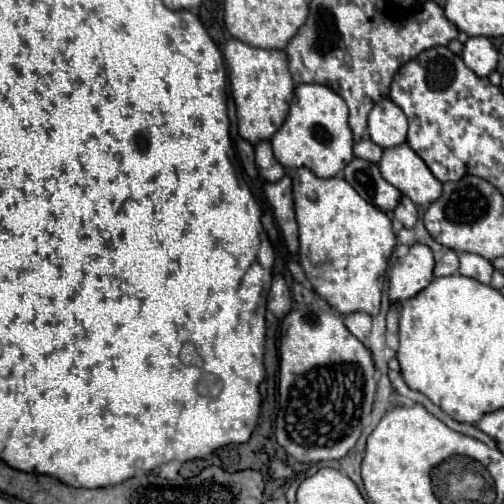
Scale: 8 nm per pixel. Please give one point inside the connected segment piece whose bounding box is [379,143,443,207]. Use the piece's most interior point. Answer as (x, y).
(400, 165)

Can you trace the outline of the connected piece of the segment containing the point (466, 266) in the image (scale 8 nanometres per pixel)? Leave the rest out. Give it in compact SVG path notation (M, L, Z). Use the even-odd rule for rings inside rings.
M461 253L459 259L461 259L461 267L459 267L461 275L477 279L479 283L491 283L491 275L493 275L491 261L487 261L477 253Z

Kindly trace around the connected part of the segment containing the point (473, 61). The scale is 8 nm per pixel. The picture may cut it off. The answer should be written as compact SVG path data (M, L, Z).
M469 37L461 57L477 77L487 77L497 67L497 49L487 37Z

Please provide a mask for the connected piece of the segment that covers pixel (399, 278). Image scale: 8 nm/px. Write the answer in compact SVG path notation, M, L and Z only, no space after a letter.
M421 243L413 245L409 253L397 259L395 265L391 267L391 277L389 277L391 301L415 297L423 287L427 287L435 279L433 267L435 267L433 251Z

